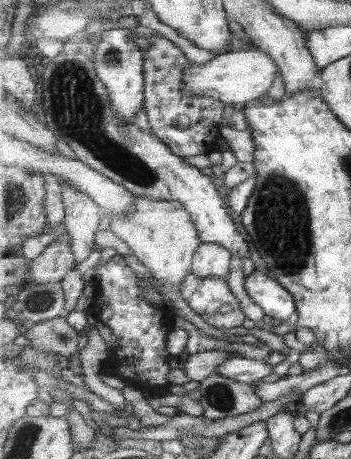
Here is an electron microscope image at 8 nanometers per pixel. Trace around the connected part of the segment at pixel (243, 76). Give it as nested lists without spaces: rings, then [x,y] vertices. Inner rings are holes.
[[[251,46],[215,55],[210,61],[203,64],[191,63],[184,70],[183,82],[189,94],[210,96],[219,103],[240,107],[264,97],[269,92],[269,88],[273,86],[277,70],[280,68],[272,56],[258,47],[254,49]]]

